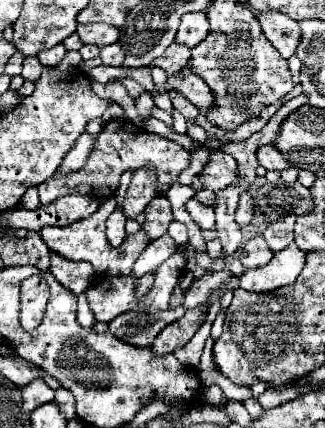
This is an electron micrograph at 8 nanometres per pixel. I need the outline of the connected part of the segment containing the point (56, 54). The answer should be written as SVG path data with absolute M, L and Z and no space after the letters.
M59 43L59 45L53 47L53 49L45 49L45 51L41 51L41 53L37 55L37 59L41 61L41 65L59 65L61 59L65 57L65 53L67 53L65 45Z

